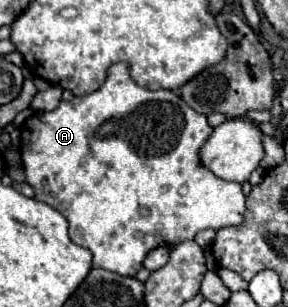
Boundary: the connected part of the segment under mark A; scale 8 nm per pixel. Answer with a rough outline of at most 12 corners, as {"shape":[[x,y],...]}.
{"shape":[[126,64],[20,126],[92,266],[244,220],[206,116]]}

